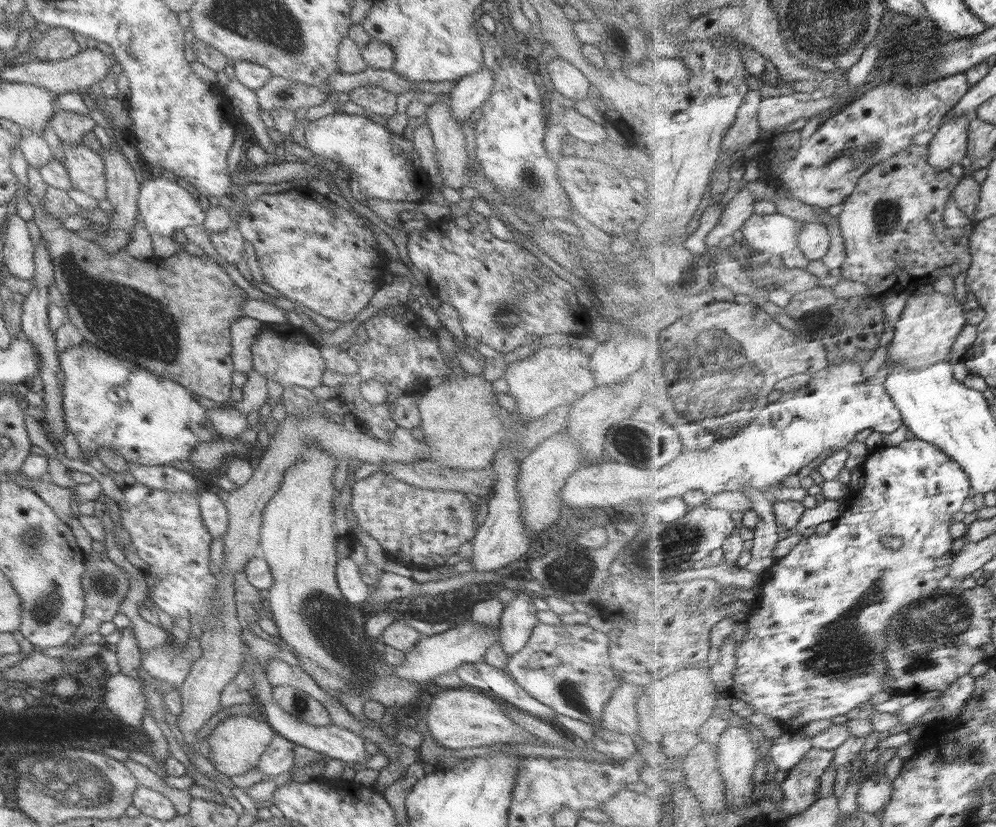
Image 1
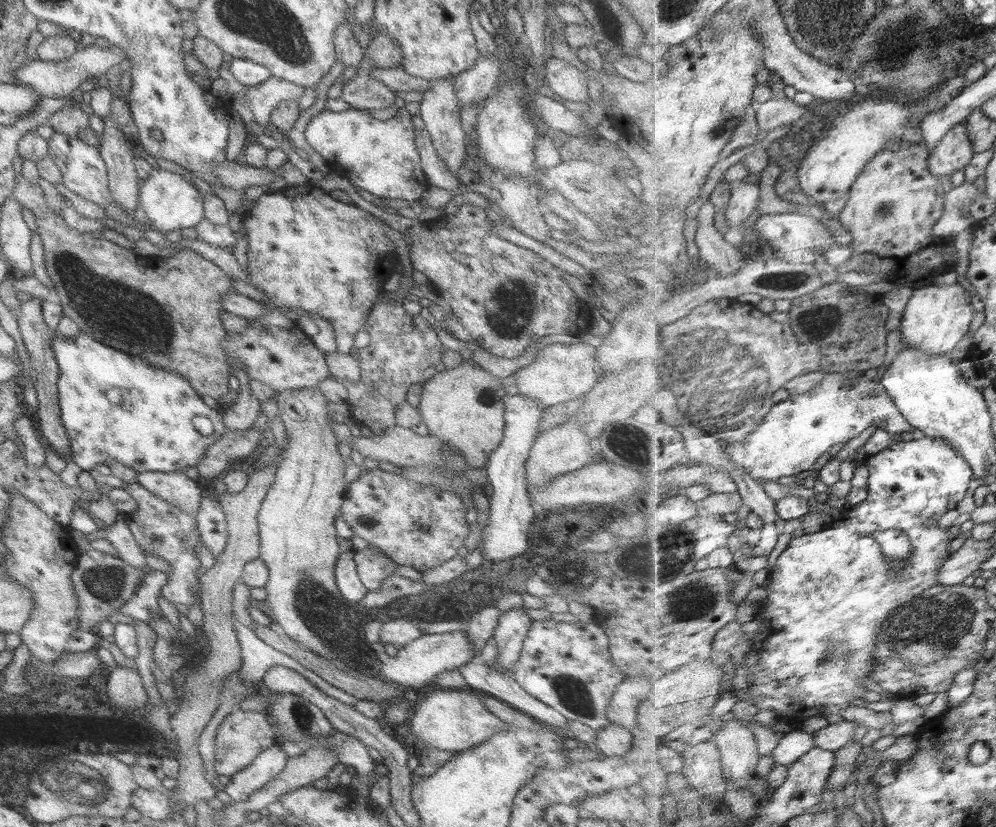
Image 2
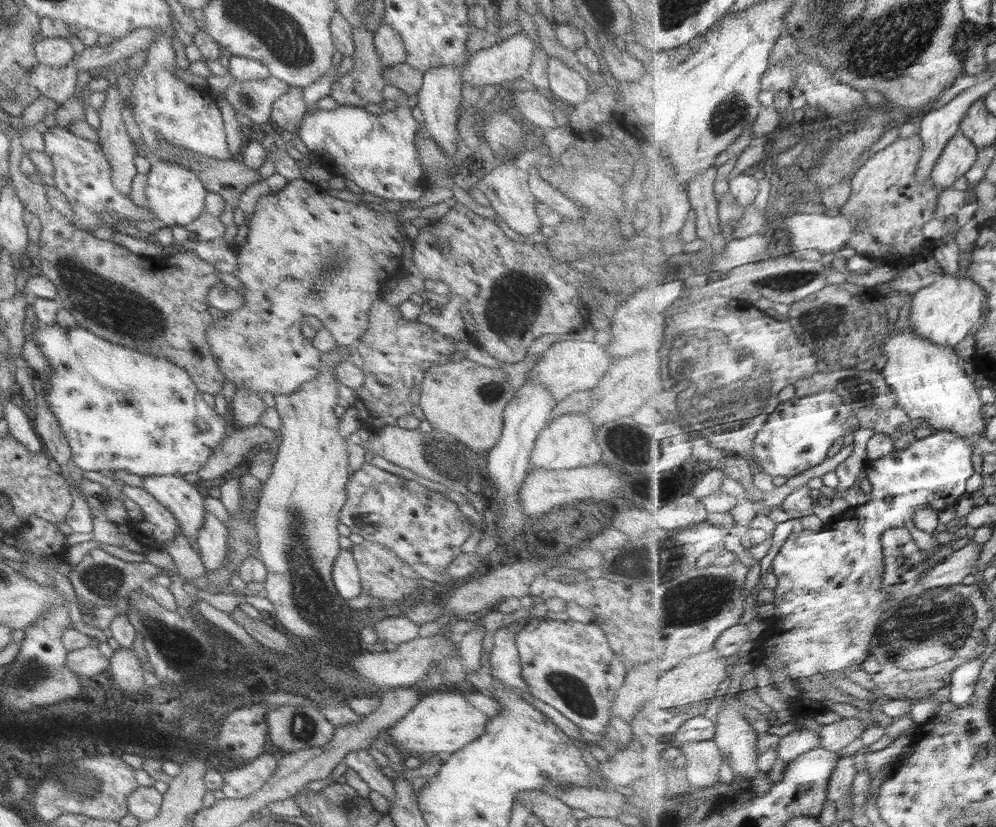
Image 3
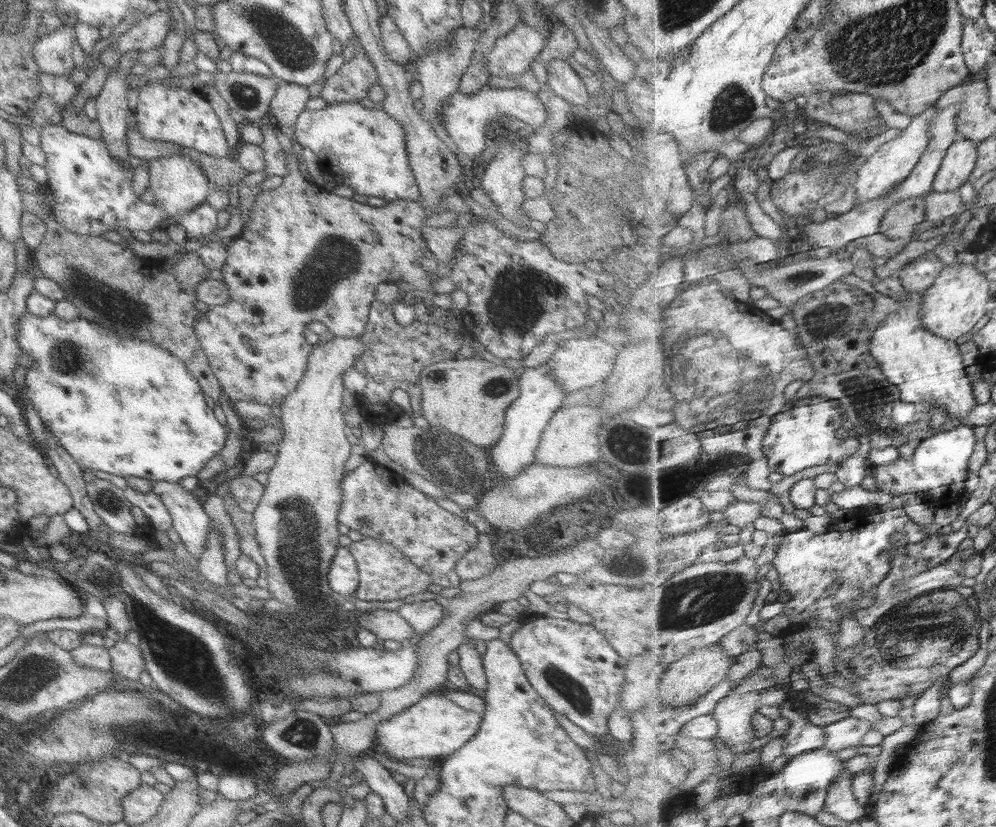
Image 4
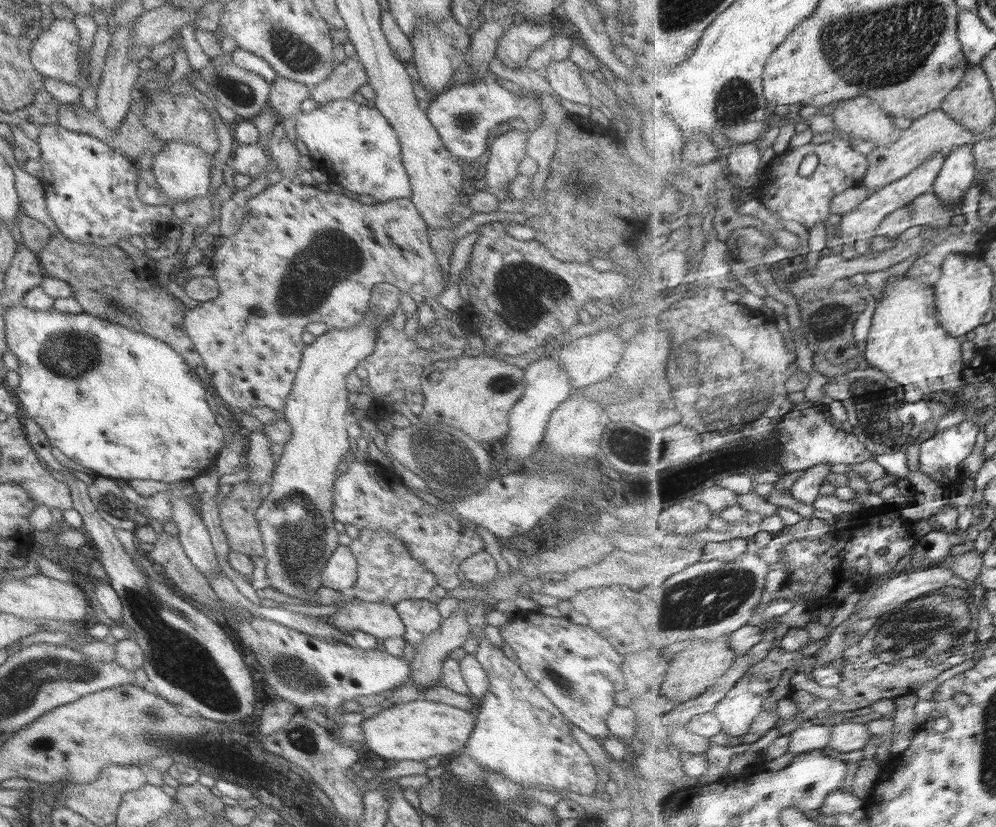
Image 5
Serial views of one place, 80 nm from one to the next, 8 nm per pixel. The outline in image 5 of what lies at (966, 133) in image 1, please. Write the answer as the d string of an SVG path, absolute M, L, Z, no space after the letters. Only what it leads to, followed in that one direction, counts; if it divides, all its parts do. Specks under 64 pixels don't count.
M966 144L947 156L939 178L934 183L934 193L946 203L960 206L965 191L977 185L977 179L974 144Z

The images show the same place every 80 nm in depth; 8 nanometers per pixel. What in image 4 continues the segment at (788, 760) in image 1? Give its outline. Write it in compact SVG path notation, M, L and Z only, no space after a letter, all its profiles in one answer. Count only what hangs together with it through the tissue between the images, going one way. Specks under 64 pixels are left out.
M810 721L793 722L789 734L784 735L784 755L790 760L800 754L819 750L825 746L827 735L824 726L816 726Z

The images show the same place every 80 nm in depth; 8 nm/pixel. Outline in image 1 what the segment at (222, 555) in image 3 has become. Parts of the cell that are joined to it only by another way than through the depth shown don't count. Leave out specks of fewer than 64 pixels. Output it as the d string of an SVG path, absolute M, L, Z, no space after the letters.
M204 491L198 495L199 518L211 540L222 540L226 534L226 510L223 501L213 492Z

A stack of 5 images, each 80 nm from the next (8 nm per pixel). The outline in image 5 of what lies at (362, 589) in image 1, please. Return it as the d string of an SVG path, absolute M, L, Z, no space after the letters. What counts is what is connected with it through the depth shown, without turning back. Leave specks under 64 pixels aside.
M338 545L325 562L321 575L319 575L319 582L324 589L349 594L355 580L355 558L345 546Z

